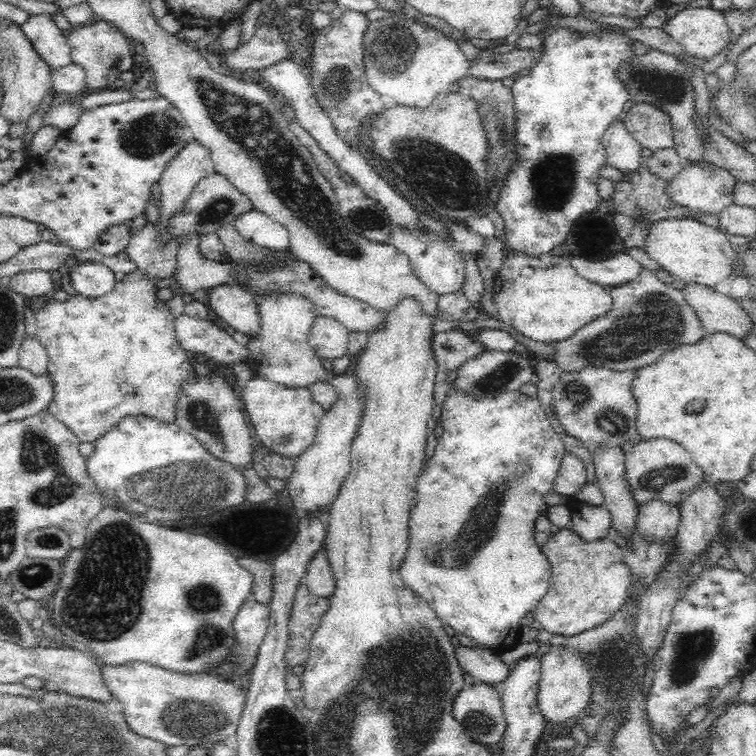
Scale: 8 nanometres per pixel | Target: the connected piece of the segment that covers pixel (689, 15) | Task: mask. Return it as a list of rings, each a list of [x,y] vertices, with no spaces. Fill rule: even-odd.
[[[712,7],[693,8],[674,14],[660,28],[692,57],[708,62],[728,44],[731,36],[723,12]]]

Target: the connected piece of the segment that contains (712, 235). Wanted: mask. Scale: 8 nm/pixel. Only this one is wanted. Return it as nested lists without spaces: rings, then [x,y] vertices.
[[[688,217],[658,220],[649,228],[644,249],[650,259],[664,268],[676,280],[676,284],[684,286],[687,284],[698,284],[700,286],[708,286],[712,289],[737,273],[737,255],[734,253],[734,246],[728,241],[726,232],[720,230],[718,225],[712,220],[707,221],[702,219],[696,221],[688,219]]]

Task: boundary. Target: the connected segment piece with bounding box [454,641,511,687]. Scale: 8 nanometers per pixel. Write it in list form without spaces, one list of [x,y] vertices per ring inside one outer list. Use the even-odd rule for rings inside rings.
[[[456,641],[454,646],[455,657],[462,670],[466,670],[481,682],[501,687],[511,670],[499,659],[498,654],[488,648],[468,648]]]

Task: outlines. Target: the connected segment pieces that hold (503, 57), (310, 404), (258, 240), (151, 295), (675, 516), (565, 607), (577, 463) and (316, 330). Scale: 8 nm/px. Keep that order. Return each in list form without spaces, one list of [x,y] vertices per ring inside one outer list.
[[[532,48],[516,49],[502,54],[483,52],[482,56],[471,62],[469,76],[500,80],[517,76],[521,71],[532,70],[540,64],[540,51]]]
[[[252,376],[249,381],[242,383],[239,398],[263,449],[293,459],[312,444],[318,422],[325,412],[325,408],[311,398],[307,387],[292,390],[260,376]]]
[[[250,210],[233,220],[238,232],[253,245],[264,249],[286,250],[289,248],[289,232],[263,212]]]
[[[138,270],[136,274],[128,274],[125,278],[117,282],[116,286],[108,293],[99,297],[88,298],[84,295],[77,294],[69,298],[65,302],[50,300],[44,307],[35,312],[35,336],[40,339],[42,346],[48,351],[49,365],[47,372],[53,382],[53,401],[48,411],[56,420],[64,423],[79,438],[80,442],[94,442],[99,436],[107,433],[108,430],[114,428],[118,422],[126,416],[146,416],[154,417],[162,422],[173,422],[176,412],[176,402],[179,400],[180,390],[182,386],[196,377],[194,368],[190,365],[189,357],[184,351],[175,333],[175,318],[166,304],[156,302],[155,280],[141,274]]]
[[[653,499],[652,502],[642,504],[637,512],[637,526],[642,531],[644,540],[674,540],[679,532],[681,524],[680,508],[669,506],[661,499]]]
[[[560,529],[540,551],[550,563],[551,574],[546,594],[533,608],[535,627],[563,637],[576,636],[605,624],[627,601],[632,579],[611,537],[584,542],[575,531]]]
[[[567,452],[562,459],[557,478],[553,483],[552,491],[558,495],[566,496],[573,502],[587,482],[586,467],[575,454]]]
[[[316,317],[308,344],[321,359],[334,360],[347,354],[349,330],[335,318]]]

